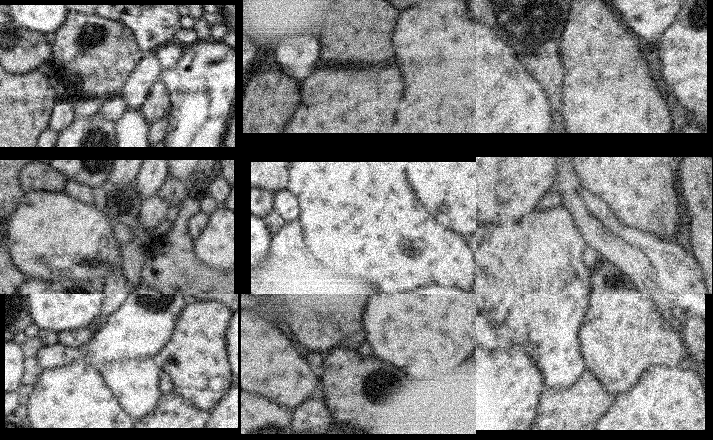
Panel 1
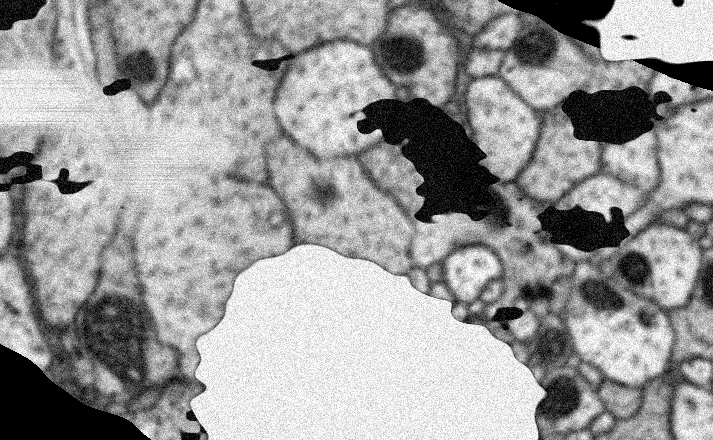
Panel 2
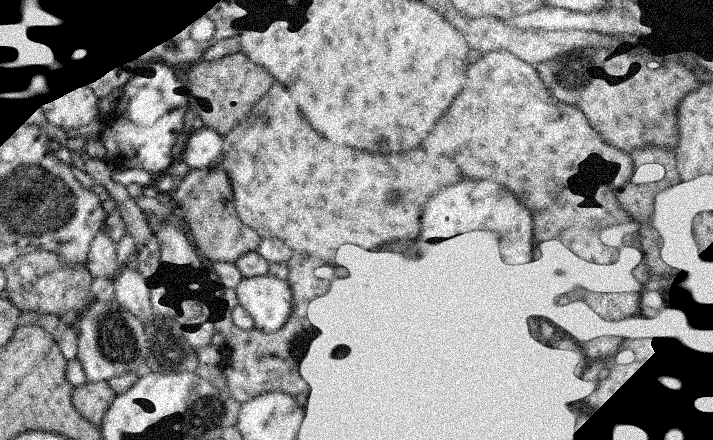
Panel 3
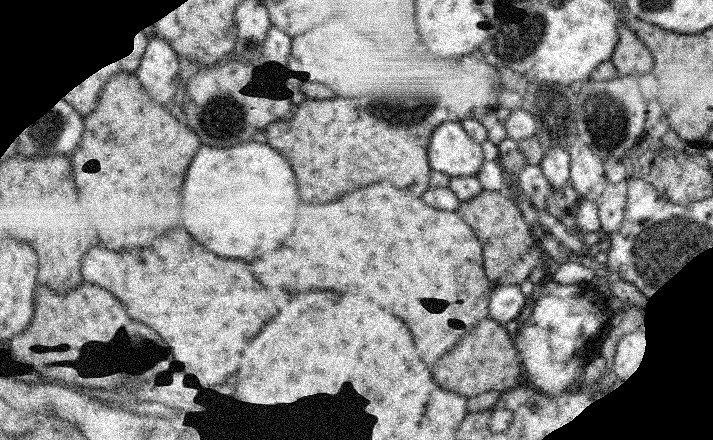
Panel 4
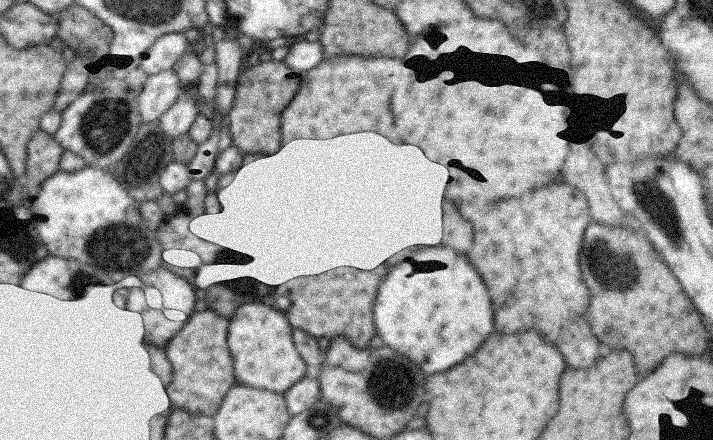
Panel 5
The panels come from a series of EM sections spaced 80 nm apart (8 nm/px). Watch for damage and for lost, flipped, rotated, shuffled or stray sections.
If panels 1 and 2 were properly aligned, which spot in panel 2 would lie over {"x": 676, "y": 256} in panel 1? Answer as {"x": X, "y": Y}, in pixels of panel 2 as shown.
{"x": 73, "y": 66}

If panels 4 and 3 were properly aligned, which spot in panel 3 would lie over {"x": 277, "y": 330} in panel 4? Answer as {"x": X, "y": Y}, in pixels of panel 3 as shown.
{"x": 430, "y": 106}

